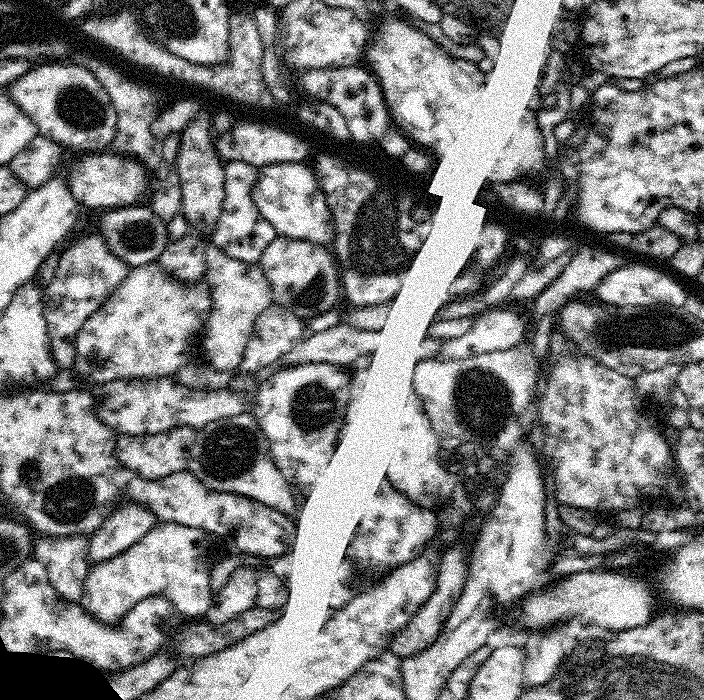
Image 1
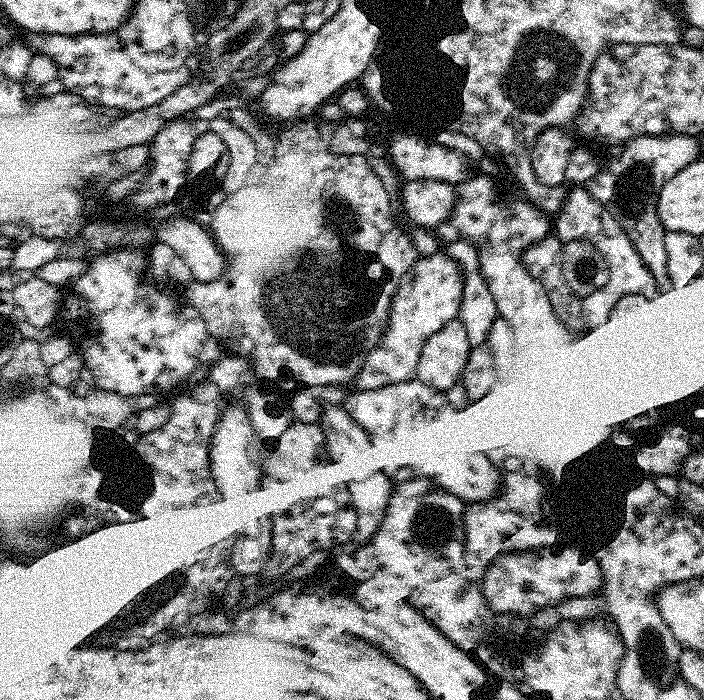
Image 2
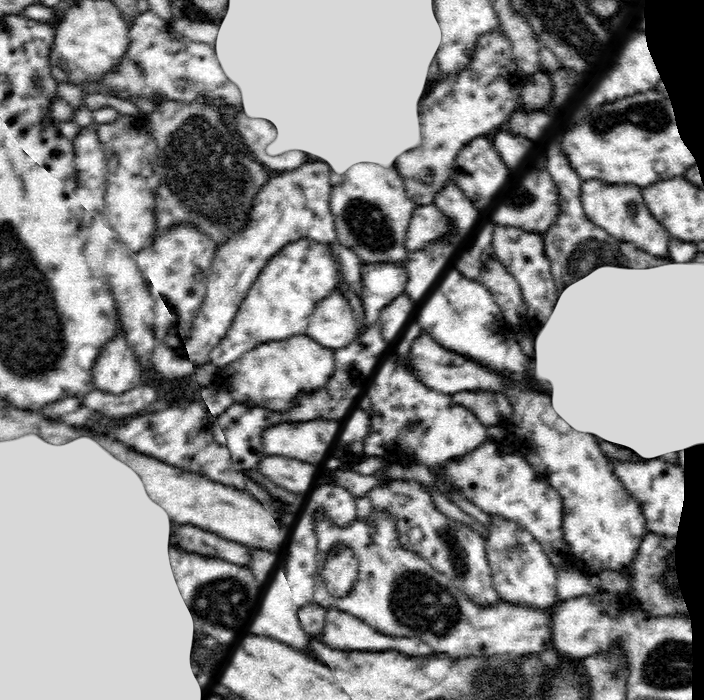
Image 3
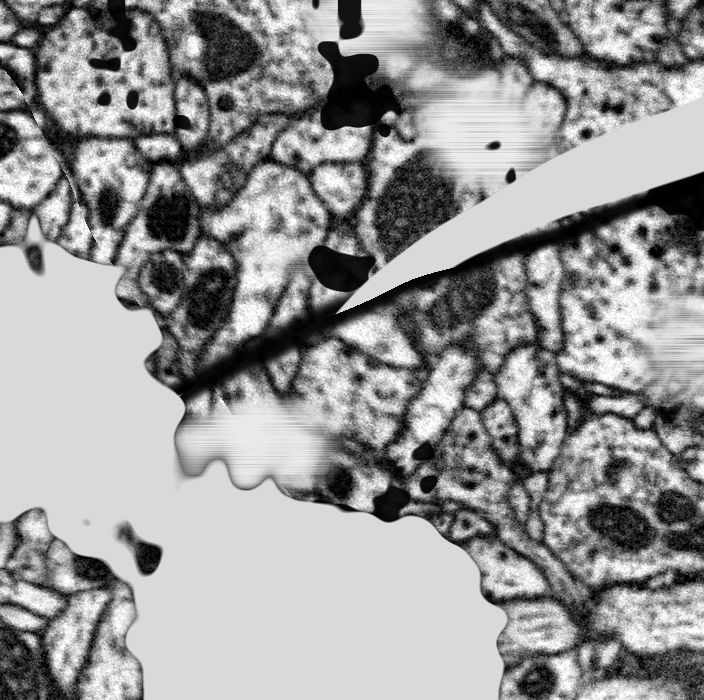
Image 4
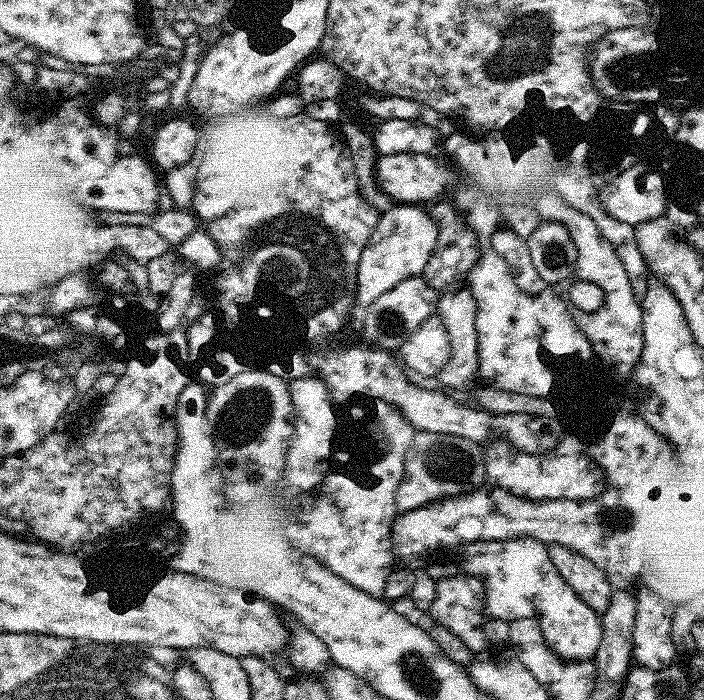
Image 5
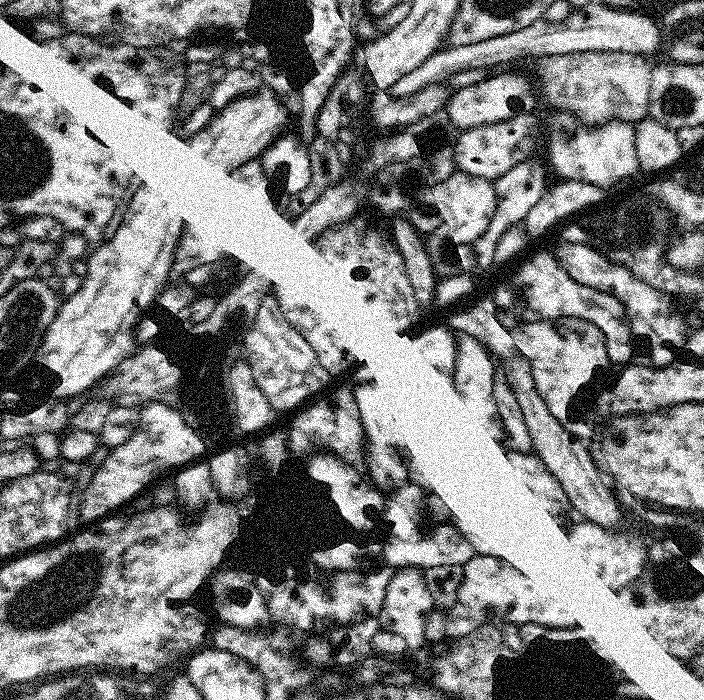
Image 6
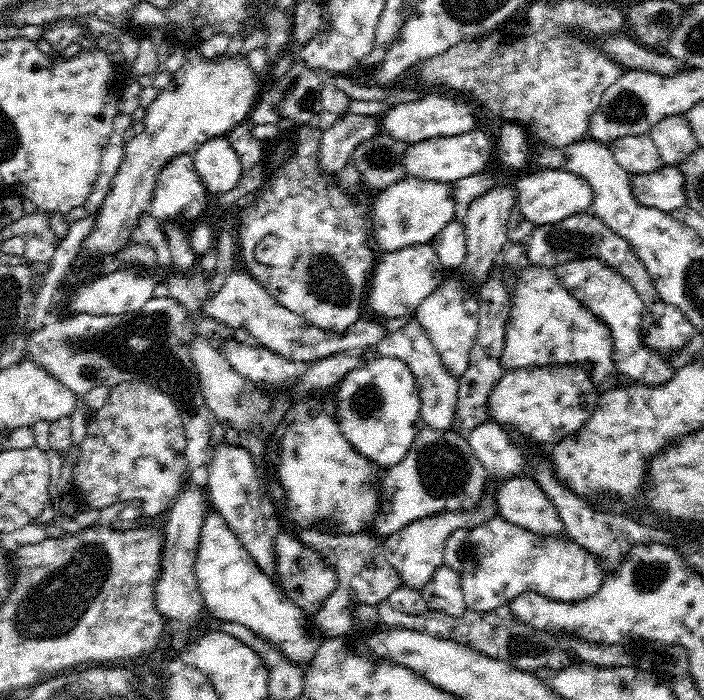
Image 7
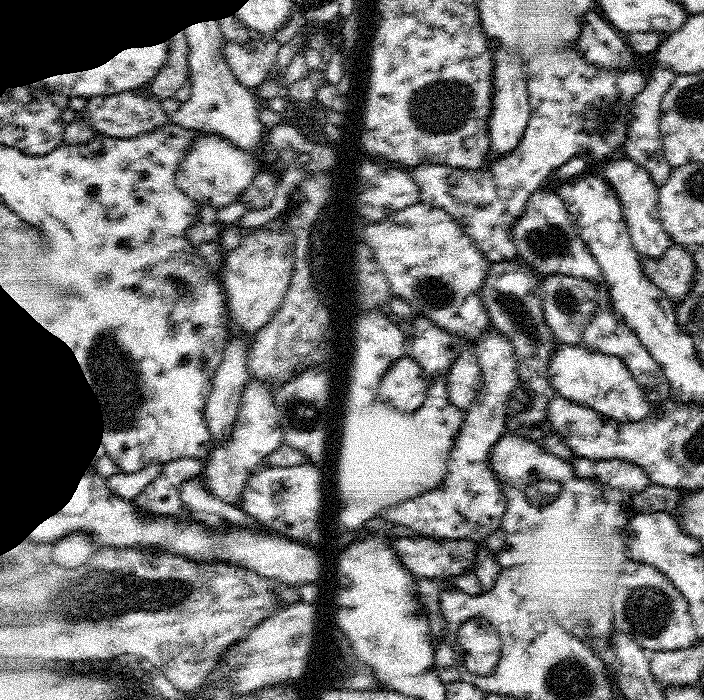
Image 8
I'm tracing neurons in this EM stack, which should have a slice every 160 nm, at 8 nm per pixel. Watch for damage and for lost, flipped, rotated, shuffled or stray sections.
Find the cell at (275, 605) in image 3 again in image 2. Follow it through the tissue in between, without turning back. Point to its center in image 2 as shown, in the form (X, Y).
(402, 580)

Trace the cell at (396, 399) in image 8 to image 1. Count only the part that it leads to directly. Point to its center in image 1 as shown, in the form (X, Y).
(307, 279)

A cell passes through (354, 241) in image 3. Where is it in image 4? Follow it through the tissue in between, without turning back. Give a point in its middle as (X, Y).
(278, 217)

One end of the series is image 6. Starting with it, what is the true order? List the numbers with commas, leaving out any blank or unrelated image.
6, 7, 1, 5, 2, 4, 8, 3

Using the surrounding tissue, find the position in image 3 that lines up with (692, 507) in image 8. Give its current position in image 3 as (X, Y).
(554, 449)

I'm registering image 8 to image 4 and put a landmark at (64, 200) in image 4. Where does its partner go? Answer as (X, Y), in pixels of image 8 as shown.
(642, 245)

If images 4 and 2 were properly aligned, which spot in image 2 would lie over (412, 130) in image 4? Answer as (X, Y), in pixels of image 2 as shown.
(337, 149)

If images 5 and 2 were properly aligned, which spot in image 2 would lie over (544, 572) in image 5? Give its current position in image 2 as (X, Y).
(654, 648)

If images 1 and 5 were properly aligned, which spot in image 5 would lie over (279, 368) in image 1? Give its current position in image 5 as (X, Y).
(409, 385)

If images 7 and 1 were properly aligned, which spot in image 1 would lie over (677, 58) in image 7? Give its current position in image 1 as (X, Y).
(13, 47)

